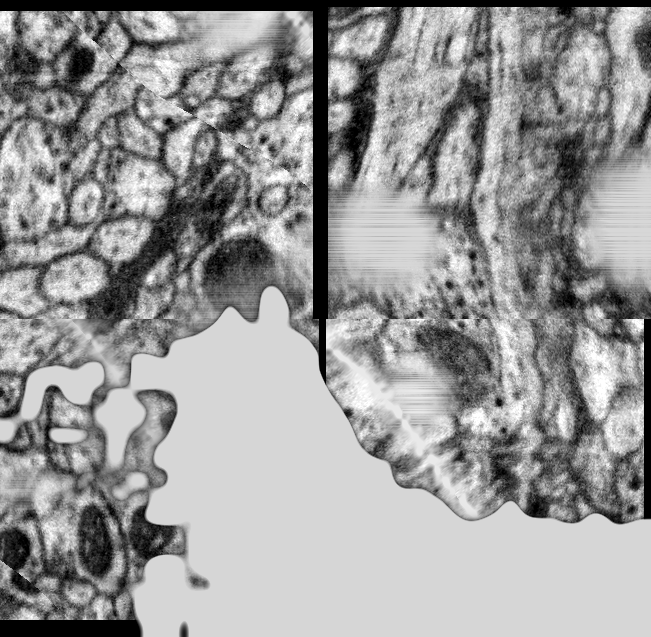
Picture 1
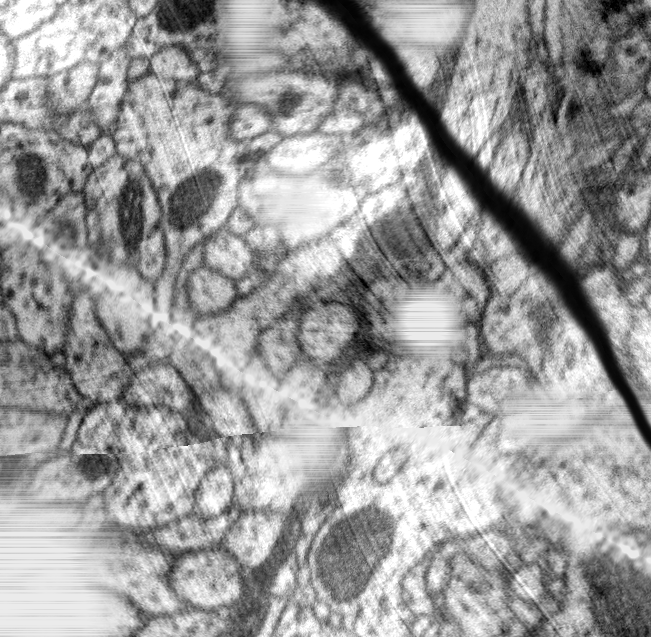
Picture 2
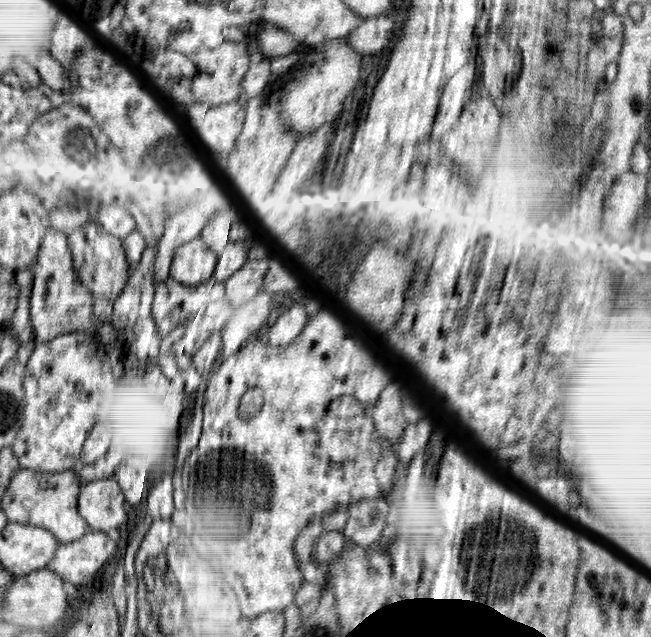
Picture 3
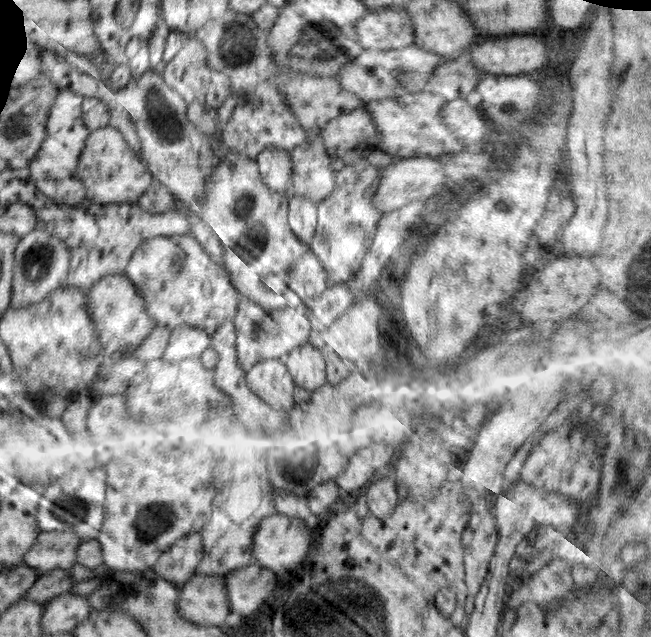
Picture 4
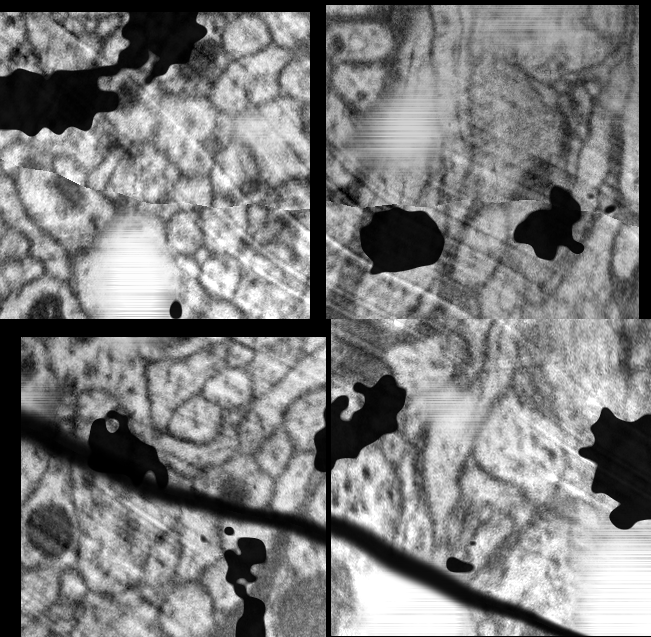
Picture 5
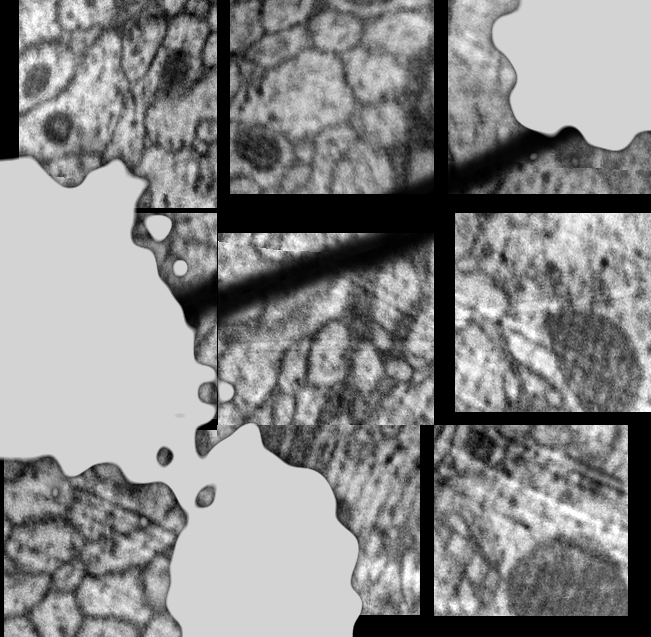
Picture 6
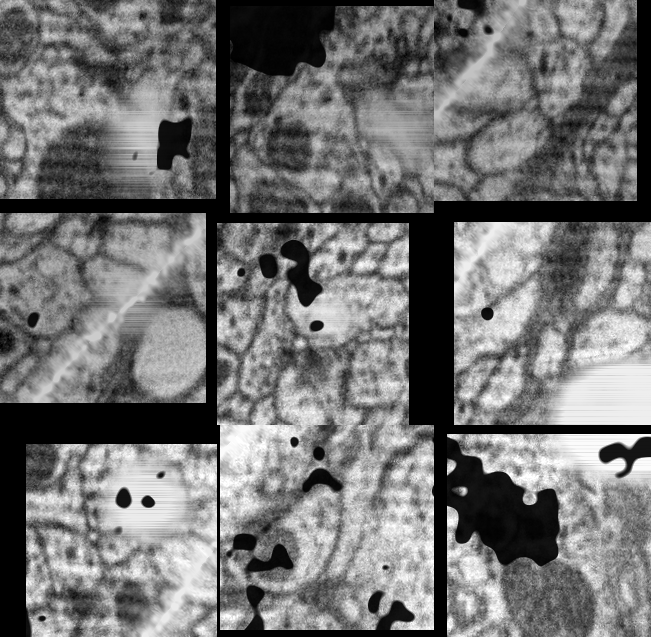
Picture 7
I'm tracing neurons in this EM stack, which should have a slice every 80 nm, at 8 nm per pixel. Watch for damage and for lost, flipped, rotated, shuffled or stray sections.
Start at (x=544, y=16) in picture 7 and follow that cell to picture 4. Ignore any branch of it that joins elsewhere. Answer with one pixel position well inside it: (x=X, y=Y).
(x=180, y=563)

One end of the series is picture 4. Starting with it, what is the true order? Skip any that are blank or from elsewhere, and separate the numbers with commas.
4, 5, 3, 2, 1, 6, 7

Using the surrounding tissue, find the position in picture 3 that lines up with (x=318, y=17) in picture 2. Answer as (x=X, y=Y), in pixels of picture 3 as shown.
(x=211, y=17)

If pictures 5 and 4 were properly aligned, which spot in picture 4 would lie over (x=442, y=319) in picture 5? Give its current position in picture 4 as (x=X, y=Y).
(x=481, y=337)

